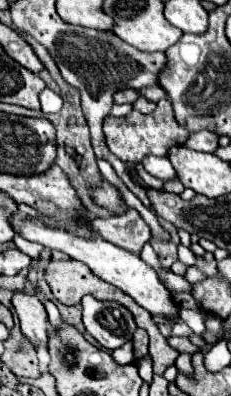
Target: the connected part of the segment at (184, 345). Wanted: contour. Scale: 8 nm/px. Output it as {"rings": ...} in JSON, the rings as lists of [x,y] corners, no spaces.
{"rings":[[[172,336],[168,342],[170,342],[170,346],[176,348],[178,352],[188,352],[188,354],[200,352],[200,348],[198,348],[196,344],[192,344],[188,338],[176,338],[176,336]]]}

